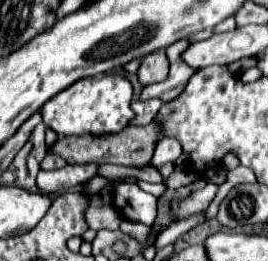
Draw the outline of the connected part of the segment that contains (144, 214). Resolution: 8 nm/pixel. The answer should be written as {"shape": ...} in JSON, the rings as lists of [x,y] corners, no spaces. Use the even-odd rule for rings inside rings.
{"shape":[[[121,183],[115,189],[113,205],[121,219],[127,221],[137,221],[143,225],[153,225],[155,221],[155,207],[157,207],[157,197],[141,191],[135,183]]]}

